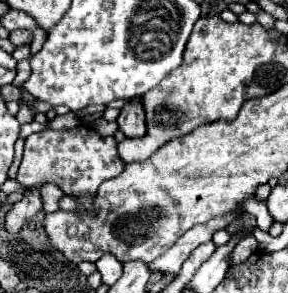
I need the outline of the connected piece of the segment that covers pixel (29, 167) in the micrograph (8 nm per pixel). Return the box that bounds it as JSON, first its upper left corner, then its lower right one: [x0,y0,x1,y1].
[17,125,125,211]

